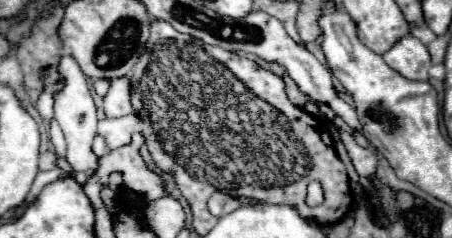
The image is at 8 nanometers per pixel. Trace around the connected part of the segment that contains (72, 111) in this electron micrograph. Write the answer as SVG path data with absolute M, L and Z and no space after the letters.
M71 54L61 56L59 70L65 78L65 88L55 96L55 120L59 122L65 140L67 140L67 162L75 172L91 174L97 168L97 156L91 152L91 142L97 136L97 116L95 116L95 104L91 98L91 92L85 82L85 74L81 74L81 68L77 66L75 58Z

